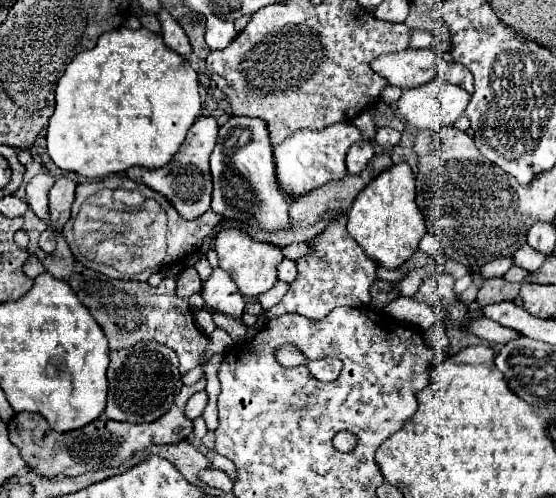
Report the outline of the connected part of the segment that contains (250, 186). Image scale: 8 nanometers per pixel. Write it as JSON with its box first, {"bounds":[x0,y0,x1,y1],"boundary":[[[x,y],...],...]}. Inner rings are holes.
{"bounds":[210,116,296,232],"boundary":[[[230,116],[230,120],[220,126],[218,144],[210,156],[210,172],[214,180],[212,210],[226,220],[236,222],[256,222],[264,224],[266,232],[280,232],[292,228],[292,218],[288,214],[290,204],[296,200],[290,194],[280,192],[274,164],[274,146],[270,144],[268,126],[260,118]],[[242,130],[250,130],[252,138],[248,144],[240,144],[238,138]]]}

